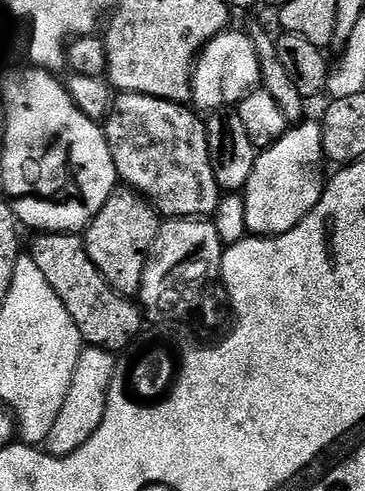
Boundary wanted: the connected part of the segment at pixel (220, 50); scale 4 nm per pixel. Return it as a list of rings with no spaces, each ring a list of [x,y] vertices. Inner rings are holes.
[[[225,31],[200,50],[192,71],[191,104],[197,110],[223,111],[240,104],[248,93],[260,85],[260,64],[252,38],[246,32]]]

